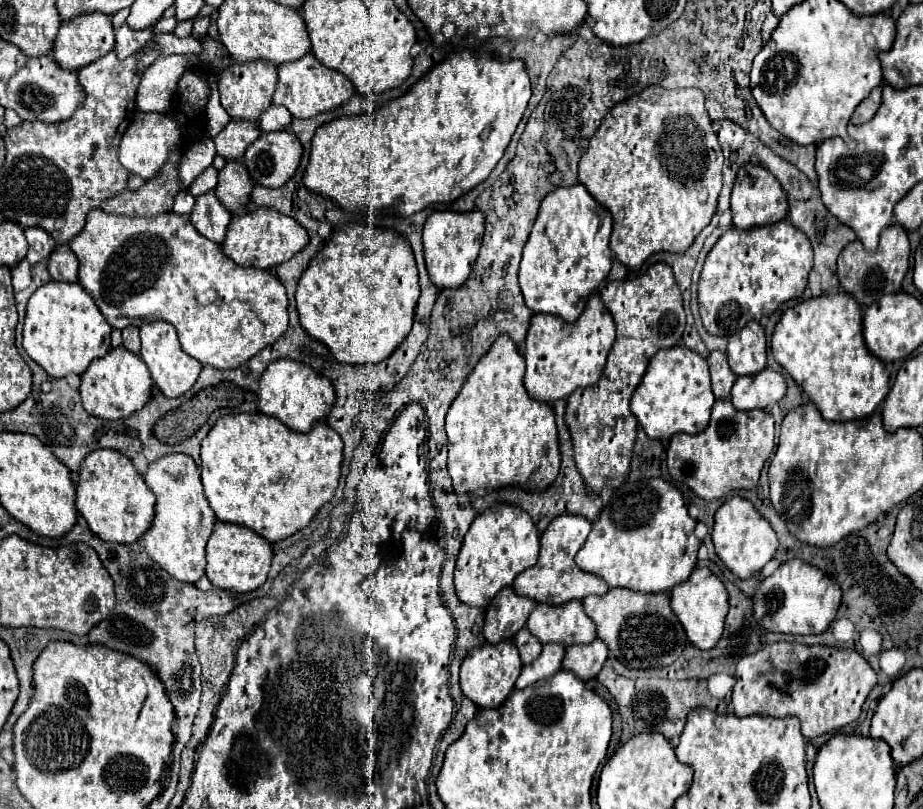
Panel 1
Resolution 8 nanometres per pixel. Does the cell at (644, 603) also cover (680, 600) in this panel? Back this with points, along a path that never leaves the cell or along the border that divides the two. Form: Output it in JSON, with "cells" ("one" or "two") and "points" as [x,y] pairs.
{"cells":"two","points":[[669,594],[671,608],[681,626],[685,629],[689,642]]}

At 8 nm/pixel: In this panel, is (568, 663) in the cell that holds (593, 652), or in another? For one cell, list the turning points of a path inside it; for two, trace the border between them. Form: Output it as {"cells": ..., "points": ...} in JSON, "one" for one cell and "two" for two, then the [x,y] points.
{"cells":"one","points":[[589,660]]}

